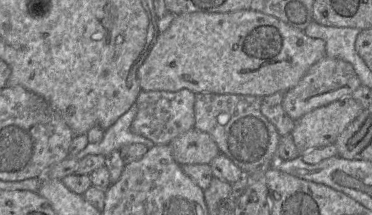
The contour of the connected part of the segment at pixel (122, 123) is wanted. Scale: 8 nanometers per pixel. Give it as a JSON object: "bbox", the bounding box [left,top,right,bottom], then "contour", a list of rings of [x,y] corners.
{"bbox":[74,103,155,161],"contour":[[[134,103],[112,126],[105,130],[101,142],[88,143],[74,158],[79,161],[90,154],[106,156],[114,150],[119,150],[123,145],[130,143],[142,143],[148,149],[153,147],[155,144],[151,140],[131,131],[131,124],[136,113],[137,106]]]}

